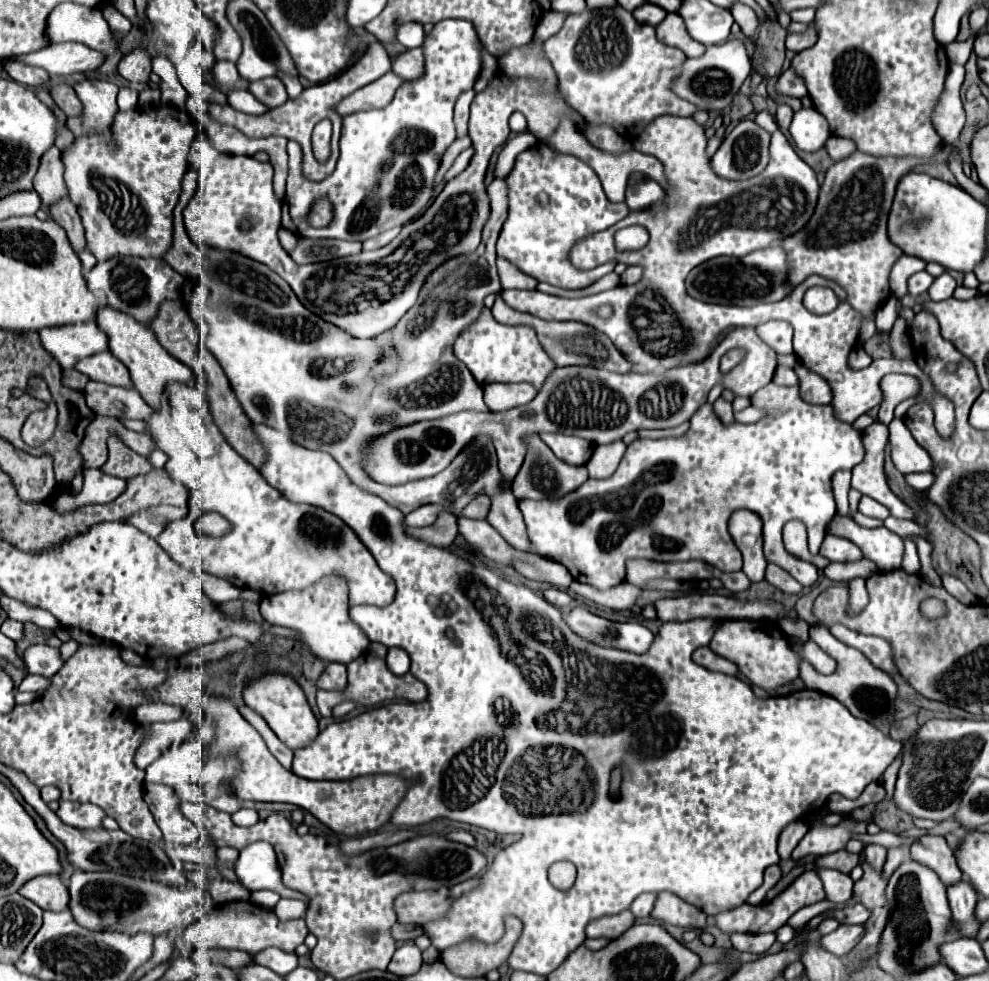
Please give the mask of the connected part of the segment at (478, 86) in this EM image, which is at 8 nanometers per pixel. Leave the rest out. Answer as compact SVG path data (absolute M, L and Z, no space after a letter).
M484 46L480 48L480 54L482 54L482 70L480 70L480 74L478 74L476 82L474 82L474 90L476 92L480 92L490 82L492 74L498 72L498 60Z

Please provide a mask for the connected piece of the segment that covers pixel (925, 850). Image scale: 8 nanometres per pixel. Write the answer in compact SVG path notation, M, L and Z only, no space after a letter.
M922 834L916 842L912 842L910 854L916 862L926 864L928 868L932 868L946 886L960 882L962 872L956 864L954 852L948 848L944 836Z

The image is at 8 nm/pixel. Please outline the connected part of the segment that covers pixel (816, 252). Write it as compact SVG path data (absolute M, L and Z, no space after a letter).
M856 150L852 156L826 170L816 212L812 214L812 220L808 220L808 228L782 240L782 248L788 256L788 284L794 288L812 274L842 284L848 294L848 304L862 316L858 332L860 342L866 342L876 334L874 314L882 306L882 300L888 300L888 274L892 264L904 254L888 240L886 230L894 190L898 180L918 164L934 164L934 160L920 162L904 156L870 156Z

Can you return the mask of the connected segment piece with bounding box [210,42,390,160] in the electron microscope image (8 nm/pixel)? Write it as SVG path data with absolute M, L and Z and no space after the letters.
M372 42L368 44L366 52L360 56L360 60L356 64L352 64L350 68L346 68L342 74L338 74L336 78L328 80L328 82L322 82L322 84L316 84L316 86L310 86L310 88L304 88L302 94L298 98L288 98L282 106L278 108L272 108L260 116L250 116L250 114L244 114L244 112L236 112L232 106L220 106L220 104L212 104L210 106L210 116L214 120L220 120L220 124L232 124L234 128L240 128L240 132L244 132L248 138L264 138L264 136L284 136L288 140L296 140L302 150L310 150L312 144L310 144L310 136L312 136L312 128L320 122L320 120L330 120L332 122L332 154L334 160L338 160L338 136L340 136L340 120L342 116L338 116L334 112L334 106L350 96L352 92L356 92L358 88L378 80L380 76L384 76L386 72L390 72L390 56L388 52L384 50L384 46L380 42Z

